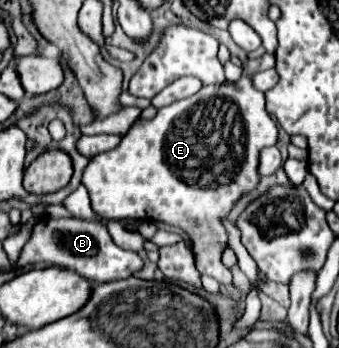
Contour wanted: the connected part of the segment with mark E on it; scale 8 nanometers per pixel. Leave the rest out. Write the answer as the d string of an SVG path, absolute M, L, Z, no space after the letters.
M270 53L248 60L240 82L204 86L198 94L160 108L152 120L140 118L134 122L114 150L94 156L84 170L82 184L88 188L92 210L108 220L156 220L182 228L192 242L198 272L216 278L220 284L232 284L232 272L222 264L222 252L228 246L224 220L236 202L258 186L260 152L266 146L274 146L278 140L278 126L266 112L264 94L252 86L250 74L274 68L275 63L275 55Z

